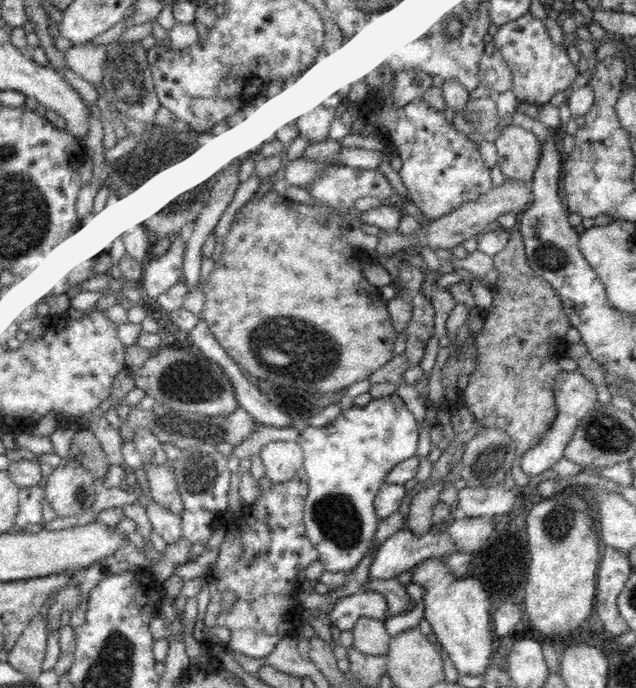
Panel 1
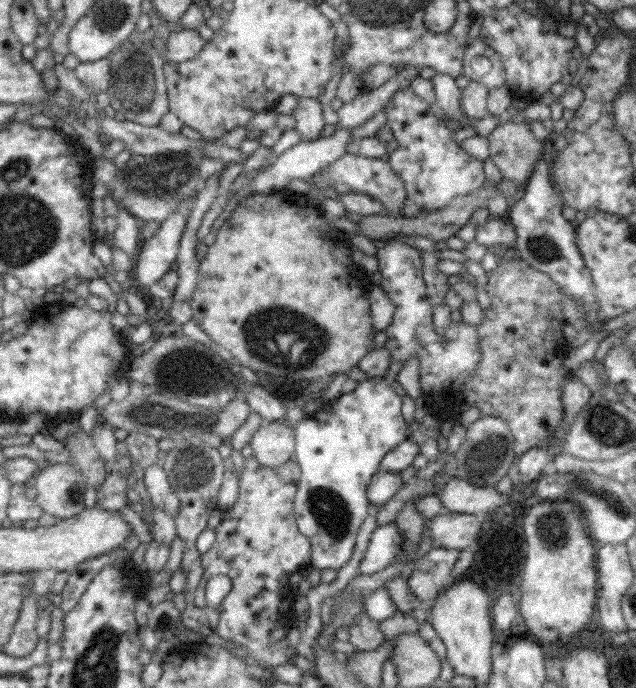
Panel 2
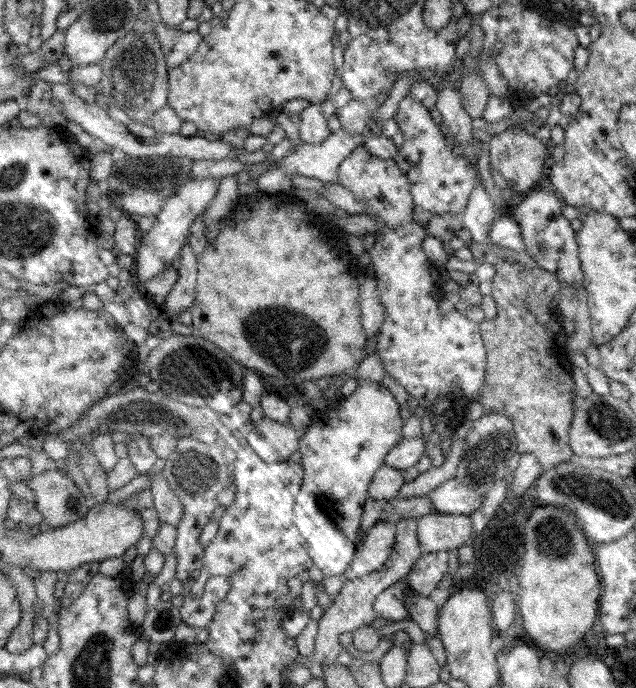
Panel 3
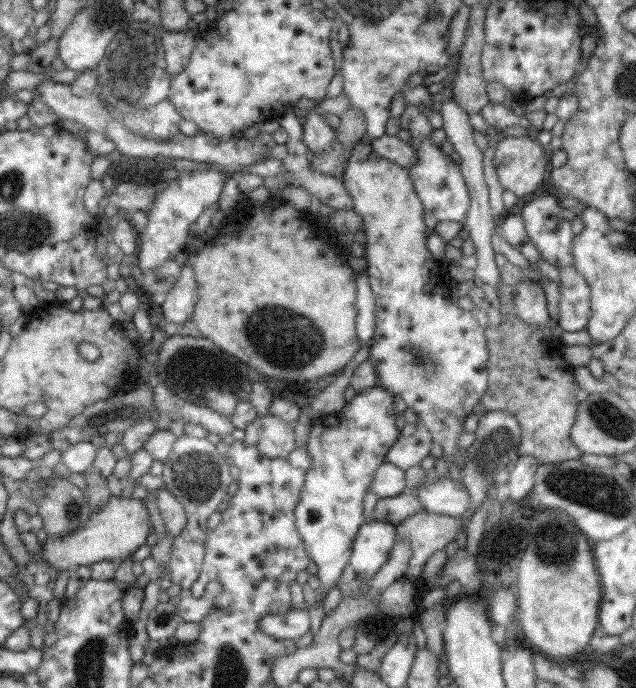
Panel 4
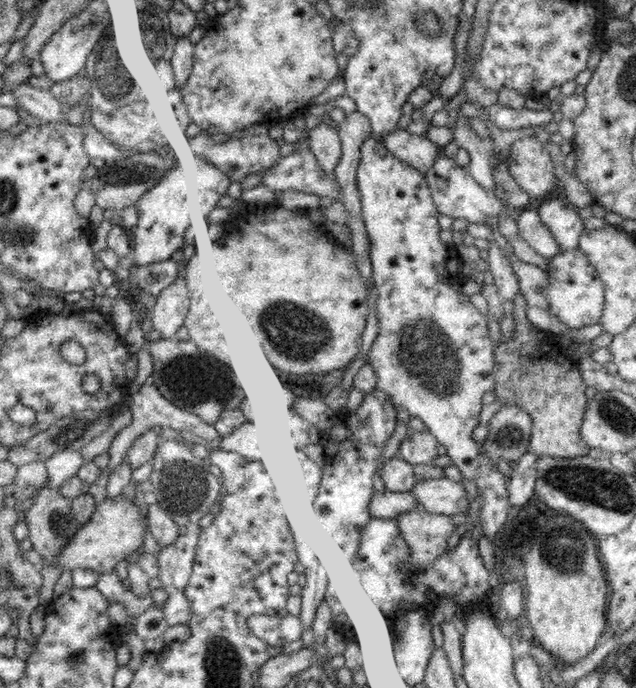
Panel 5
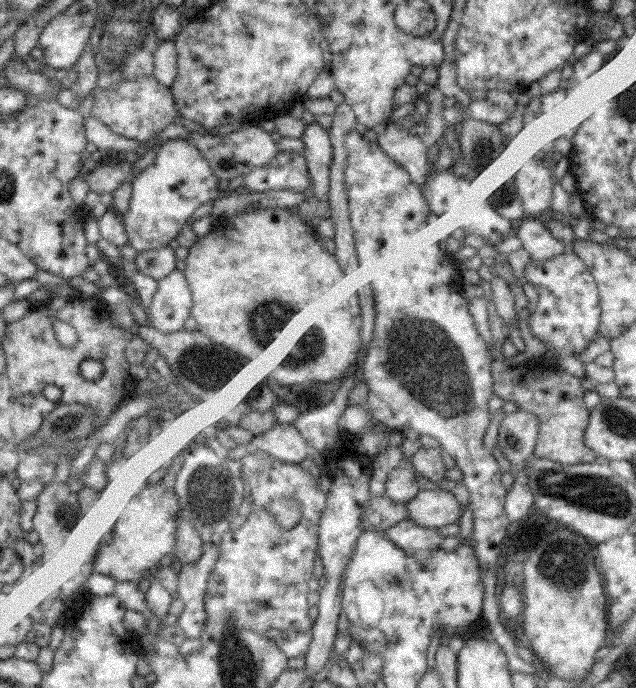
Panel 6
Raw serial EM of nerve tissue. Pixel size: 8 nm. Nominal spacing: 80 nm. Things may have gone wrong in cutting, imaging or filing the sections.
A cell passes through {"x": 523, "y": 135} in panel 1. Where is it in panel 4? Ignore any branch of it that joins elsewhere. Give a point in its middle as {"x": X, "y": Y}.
{"x": 519, "y": 163}

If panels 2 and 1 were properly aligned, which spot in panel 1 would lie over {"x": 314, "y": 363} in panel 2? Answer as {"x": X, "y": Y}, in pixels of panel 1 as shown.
{"x": 325, "y": 376}

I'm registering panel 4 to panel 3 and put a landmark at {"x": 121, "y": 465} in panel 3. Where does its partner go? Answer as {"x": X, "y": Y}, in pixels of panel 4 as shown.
{"x": 121, "y": 465}

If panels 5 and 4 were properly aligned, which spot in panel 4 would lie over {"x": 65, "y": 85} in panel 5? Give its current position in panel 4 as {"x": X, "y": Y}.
{"x": 78, "y": 80}

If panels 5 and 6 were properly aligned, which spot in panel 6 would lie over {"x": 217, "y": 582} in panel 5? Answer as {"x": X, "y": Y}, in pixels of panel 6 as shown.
{"x": 237, "y": 593}

